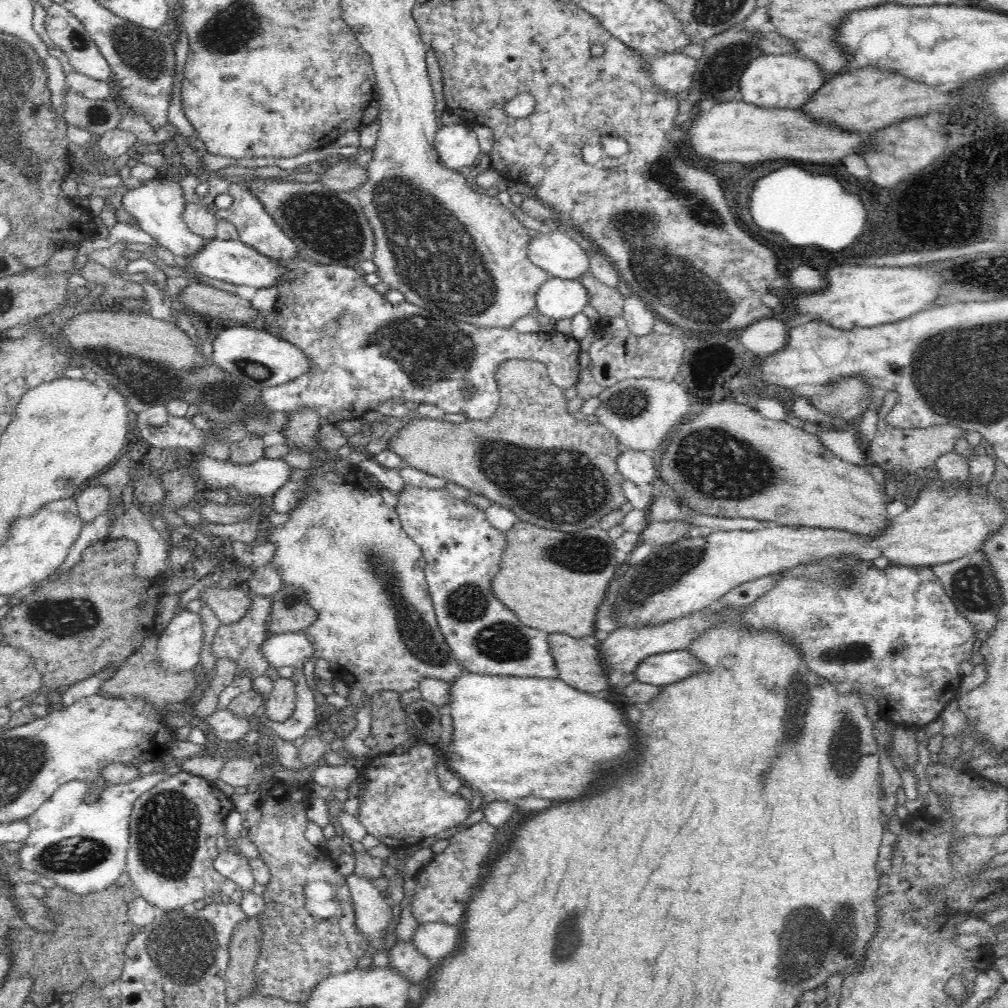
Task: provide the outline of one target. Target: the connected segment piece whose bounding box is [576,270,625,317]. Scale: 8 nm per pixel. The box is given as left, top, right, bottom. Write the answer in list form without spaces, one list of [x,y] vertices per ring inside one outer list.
[[[590,270],[576,279],[589,294],[589,304],[602,317],[615,317],[623,314],[625,297],[616,287],[610,287],[598,280]]]

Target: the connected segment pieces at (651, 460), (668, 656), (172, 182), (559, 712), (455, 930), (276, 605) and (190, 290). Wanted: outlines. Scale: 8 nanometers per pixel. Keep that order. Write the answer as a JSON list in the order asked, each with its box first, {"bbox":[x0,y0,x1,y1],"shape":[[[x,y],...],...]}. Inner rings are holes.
[{"bbox":[616,449,659,485],"shape":[[[634,449],[620,452],[616,467],[624,479],[636,485],[652,484],[659,478],[657,460],[655,455],[649,452]]]},{"bbox":[633,649,706,687],"shape":[[[684,649],[650,655],[638,663],[633,673],[635,682],[664,687],[680,682],[698,670],[706,670],[705,664]]]},{"bbox":[122,175,212,258],"shape":[[[161,175],[142,180],[141,183],[130,183],[128,192],[122,198],[124,210],[127,210],[138,221],[139,228],[150,234],[164,249],[170,250],[175,256],[184,258],[191,257],[194,253],[197,253],[212,239],[198,236],[184,224],[182,212],[184,212],[186,204],[181,182],[174,177],[168,179]]]},{"bbox":[435,672,636,829],"shape":[[[464,672],[449,684],[449,701],[446,704],[446,712],[453,718],[453,732],[449,746],[440,745],[435,740],[438,753],[445,759],[451,771],[463,778],[464,784],[471,788],[477,788],[483,796],[479,808],[471,812],[468,818],[458,825],[463,829],[484,819],[484,810],[490,802],[516,801],[525,796],[538,796],[538,798],[550,798],[550,800],[570,800],[570,798],[582,796],[582,794],[586,794],[586,790],[592,786],[594,780],[600,780],[602,776],[606,776],[604,770],[612,770],[612,768],[620,766],[622,762],[632,760],[636,756],[636,748],[634,748],[636,742],[634,742],[634,734],[632,734],[630,726],[628,726],[628,720],[624,718],[626,716],[625,710],[620,705],[616,706],[612,701],[608,701],[606,696],[578,690],[558,678],[520,678]]]},{"bbox":[411,922,462,962],"shape":[[[429,922],[419,923],[411,942],[420,954],[438,962],[438,958],[450,956],[462,944],[462,939],[460,925]]]},{"bbox":[267,586,318,634],"shape":[[[283,586],[271,596],[271,601],[272,608],[267,618],[267,630],[270,634],[298,633],[317,619],[318,613],[299,588]]]},{"bbox":[179,283,266,326],"shape":[[[194,283],[179,292],[179,302],[192,312],[226,320],[242,320],[247,325],[258,326],[266,316],[254,310],[251,302],[236,293],[228,293],[210,285]]]}]

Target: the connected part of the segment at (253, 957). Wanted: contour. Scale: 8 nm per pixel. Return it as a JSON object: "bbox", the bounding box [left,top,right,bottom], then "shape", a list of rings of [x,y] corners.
{"bbox":[225,918,260,1006],"shape":[[[246,918],[240,926],[234,928],[230,942],[230,962],[225,972],[226,999],[228,1006],[233,1006],[238,997],[254,995],[253,988],[257,978],[254,976],[254,965],[260,956],[259,922]]]}

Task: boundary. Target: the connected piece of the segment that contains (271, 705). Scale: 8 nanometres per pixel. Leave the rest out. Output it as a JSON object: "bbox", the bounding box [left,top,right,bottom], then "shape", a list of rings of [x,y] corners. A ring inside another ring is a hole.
{"bbox":[264,678,296,722],"shape":[[[280,678],[273,682],[273,687],[268,699],[265,700],[264,721],[284,722],[294,714],[294,707],[296,704],[296,692],[294,691],[296,684],[288,678]]]}

